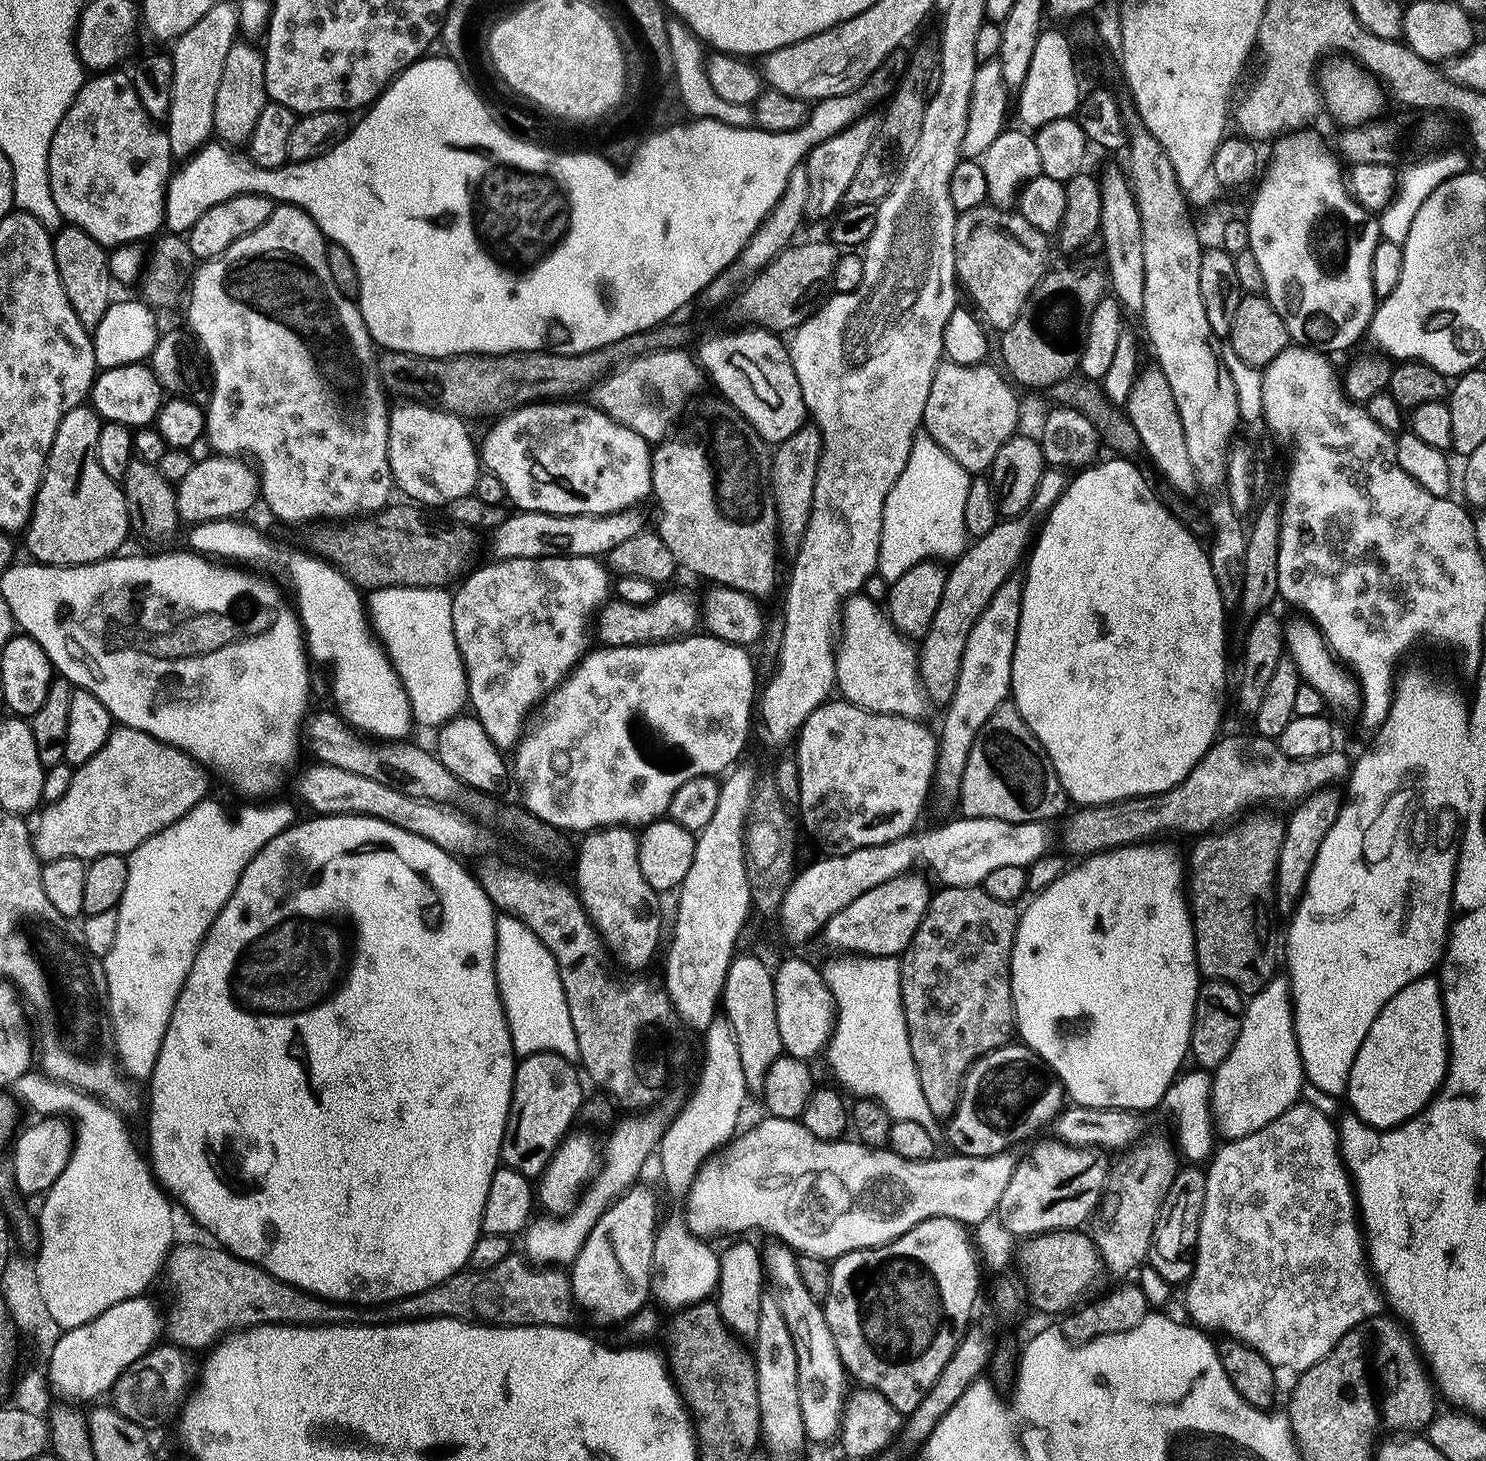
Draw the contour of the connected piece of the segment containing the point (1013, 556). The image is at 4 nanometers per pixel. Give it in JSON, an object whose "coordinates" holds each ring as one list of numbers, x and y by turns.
{"coordinates":[[1028,512,1001,519,994,530,990,530,990,534,973,539,947,569,942,598,938,602,938,610,934,610,934,622,930,622,930,630,918,644,918,675,929,705,946,706,951,702,970,630,974,630,974,622,978,622,982,610,990,606,990,598,998,594,998,586,1002,586,1002,582,1009,580,1015,573,1012,571,1020,555,1022,560,1027,553,1035,528,1036,521]]}

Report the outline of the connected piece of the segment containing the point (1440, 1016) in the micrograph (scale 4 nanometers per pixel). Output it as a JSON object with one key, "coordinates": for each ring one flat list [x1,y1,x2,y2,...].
{"coordinates":[[1429,974,1410,982,1410,986,1402,986,1402,990,1398,990,1398,994,1394,994,1394,998,1382,1006,1352,1063,1346,1097,1352,1103,1351,1111,1365,1124,1387,1130,1423,1112,1447,1075,1448,1023,1444,1017,1444,999,1440,996,1439,979]]}

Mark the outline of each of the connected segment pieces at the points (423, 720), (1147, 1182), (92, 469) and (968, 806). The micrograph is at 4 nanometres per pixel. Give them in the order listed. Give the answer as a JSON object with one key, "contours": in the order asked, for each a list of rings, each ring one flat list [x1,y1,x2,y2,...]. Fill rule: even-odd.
{"contours":[[[378,588,366,600,370,627,388,651,387,659,408,696,411,719,433,730,461,715,470,700,468,674,454,638,452,596,446,593,444,588]],[[1148,1136,1133,1143,1120,1161,1111,1165,1107,1185,1090,1220,1090,1235,1103,1267,1109,1268,1116,1278,1124,1278,1131,1268,1139,1269,1148,1252,1153,1251,1152,1235,1162,1202,1174,1182,1178,1167,1177,1149,1164,1136],[1141,1143,1141,1144,1140,1144],[1173,1148,1173,1149,1172,1149]],[[90,406,70,408,62,418,48,455,48,466,44,470,44,478,40,481,40,489,36,495,36,505,32,507,32,518,26,529,28,536,28,552,33,561,57,566,74,564,95,564,98,560,106,560,119,553,124,539,130,535,124,489,117,481,102,470,102,462,98,462,98,434,101,426,100,416]],[[1012,702,1000,704,998,710,994,710,994,714,986,722,986,726,978,730,970,746,970,754,966,758,966,770,960,779,958,799,960,799,961,817,998,818,1015,824,1035,820,1052,822,1055,816,1062,815,1064,811,1067,813,1070,808,1068,795,1064,793,1062,782,1046,750,1040,745,1036,735,1028,729,1028,724,1021,718,1020,711]]]}

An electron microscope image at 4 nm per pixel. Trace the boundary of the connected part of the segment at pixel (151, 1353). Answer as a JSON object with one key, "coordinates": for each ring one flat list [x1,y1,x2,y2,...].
{"coordinates":[[168,1342,153,1345,118,1376,108,1394,111,1407,124,1418,152,1428,158,1416,173,1410,185,1399,198,1374,198,1360,189,1349]]}

